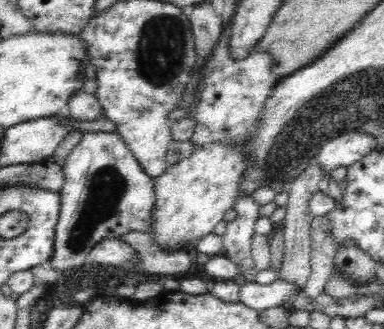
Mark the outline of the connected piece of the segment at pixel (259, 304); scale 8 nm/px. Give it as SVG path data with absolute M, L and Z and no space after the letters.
M279 278L269 285L256 282L241 283L239 284L239 301L260 313L269 308L281 306L295 292L297 292L297 287L293 283L287 283Z

